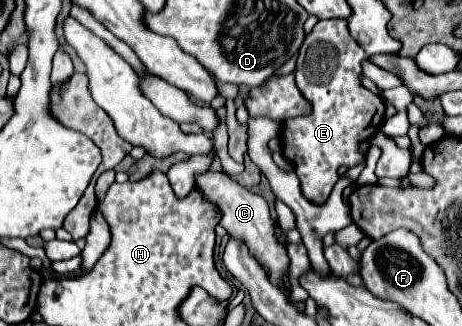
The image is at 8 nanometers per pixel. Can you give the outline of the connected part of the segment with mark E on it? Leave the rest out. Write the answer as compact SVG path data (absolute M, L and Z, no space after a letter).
M323 19L323 21L319 21L313 27L313 31L305 37L305 41L299 49L297 67L295 67L295 81L297 81L297 87L303 93L303 97L307 101L311 101L313 111L311 111L311 115L293 117L293 119L287 119L283 123L281 145L283 145L285 157L295 165L295 173L301 181L303 197L311 203L325 203L333 185L337 183L337 169L341 165L351 169L351 167L363 163L363 155L357 153L357 145L361 141L369 139L381 127L385 103L383 103L381 95L377 95L377 93L373 93L373 91L369 91L361 85L361 77L363 77L361 61L365 61L365 59L369 59L369 55L349 35L345 19Z

